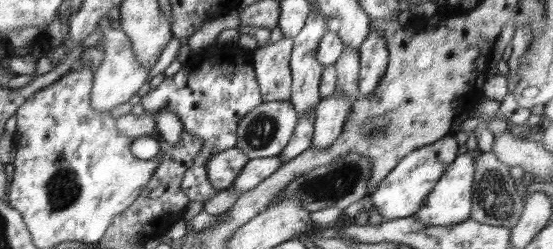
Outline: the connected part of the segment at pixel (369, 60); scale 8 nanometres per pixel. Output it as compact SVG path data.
M370 32L370 36L358 48L358 53L360 56L358 78L360 97L371 96L377 90L388 65L388 48L385 38L381 38L381 34L377 32Z

